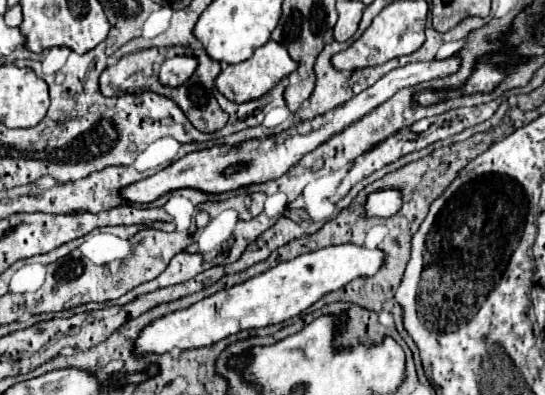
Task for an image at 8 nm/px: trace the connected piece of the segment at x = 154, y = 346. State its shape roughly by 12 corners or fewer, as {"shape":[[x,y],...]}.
{"shape":[[330,245],[160,317],[136,353],[212,345],[284,323],[380,249]]}

